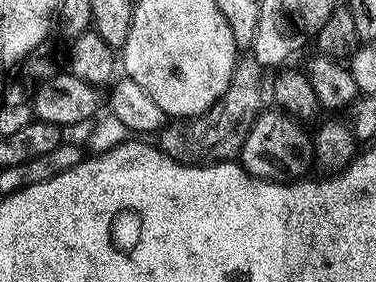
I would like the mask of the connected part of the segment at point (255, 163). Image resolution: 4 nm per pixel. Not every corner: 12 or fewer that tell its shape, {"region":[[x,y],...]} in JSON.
{"region":[[280,108],[255,120],[239,155],[271,182],[308,175],[310,131]]}

